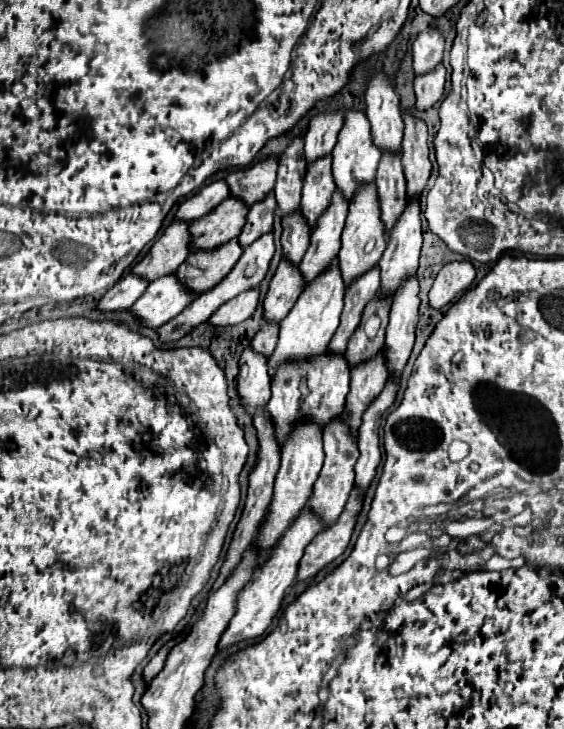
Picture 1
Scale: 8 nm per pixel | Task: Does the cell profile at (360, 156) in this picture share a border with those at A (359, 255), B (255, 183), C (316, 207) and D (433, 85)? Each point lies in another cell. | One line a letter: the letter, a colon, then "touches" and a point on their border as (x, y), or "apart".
A: touches (358, 186)
B: apart
C: touches (332, 171)
D: apart

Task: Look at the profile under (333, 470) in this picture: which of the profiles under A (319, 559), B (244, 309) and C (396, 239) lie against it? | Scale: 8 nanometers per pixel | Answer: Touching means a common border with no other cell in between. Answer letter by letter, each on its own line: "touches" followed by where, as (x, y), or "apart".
A: touches (341, 510)
B: apart
C: apart

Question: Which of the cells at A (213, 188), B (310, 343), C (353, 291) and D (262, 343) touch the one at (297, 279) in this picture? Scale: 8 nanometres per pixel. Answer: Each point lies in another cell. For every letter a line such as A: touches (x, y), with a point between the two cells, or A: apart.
A: apart
B: touches (294, 303)
C: apart
D: touches (272, 320)

